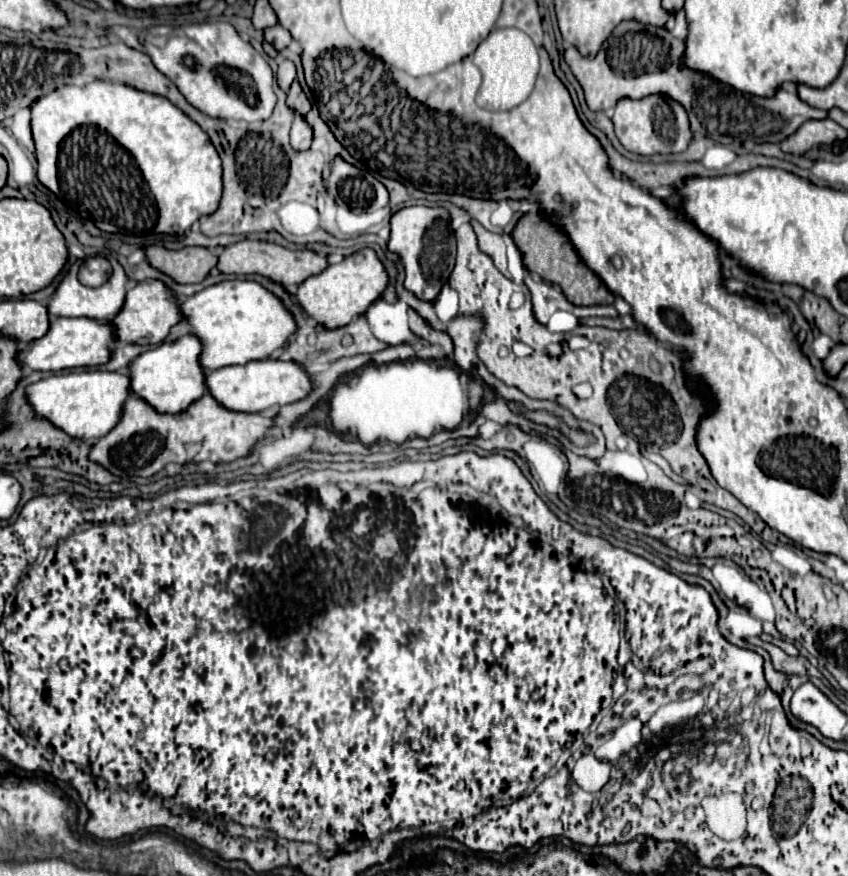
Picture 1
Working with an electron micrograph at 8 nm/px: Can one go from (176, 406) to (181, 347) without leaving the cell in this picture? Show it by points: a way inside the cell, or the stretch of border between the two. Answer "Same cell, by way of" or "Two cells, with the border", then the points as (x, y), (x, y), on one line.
Same cell, by way of (179, 364)

